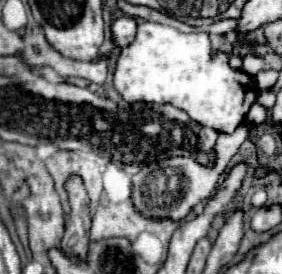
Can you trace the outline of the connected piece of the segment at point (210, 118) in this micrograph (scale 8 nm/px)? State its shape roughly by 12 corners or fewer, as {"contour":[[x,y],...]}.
{"contour":[[138,23],[114,87],[234,133],[258,95],[206,33]]}

